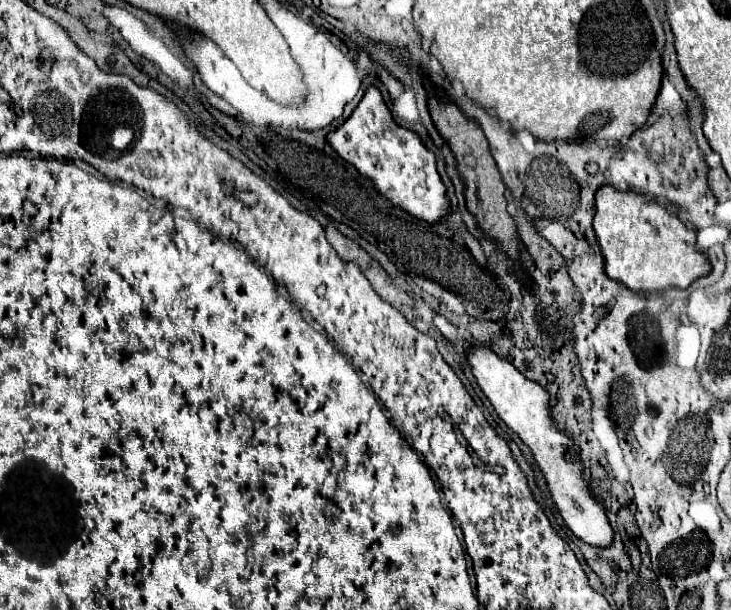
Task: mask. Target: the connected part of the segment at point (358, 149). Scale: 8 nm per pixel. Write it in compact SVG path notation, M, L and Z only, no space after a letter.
M375 85L365 91L351 117L327 135L327 143L335 147L335 153L341 159L349 161L361 175L365 175L379 195L389 199L393 207L401 207L409 215L433 225L447 219L451 213L447 187L439 177L433 151L423 145L415 131L409 131L393 121L391 111Z

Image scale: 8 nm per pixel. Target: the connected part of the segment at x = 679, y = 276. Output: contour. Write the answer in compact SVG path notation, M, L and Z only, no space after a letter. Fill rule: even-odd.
M603 185L597 195L597 213L593 219L593 227L605 257L605 271L611 279L617 279L631 287L631 291L661 291L667 287L689 287L695 279L707 275L711 271L711 263L707 261L705 253L697 251L697 235L693 229L689 229L675 211L669 211L665 205L647 199L645 195L639 195L635 191L619 191L611 185Z

